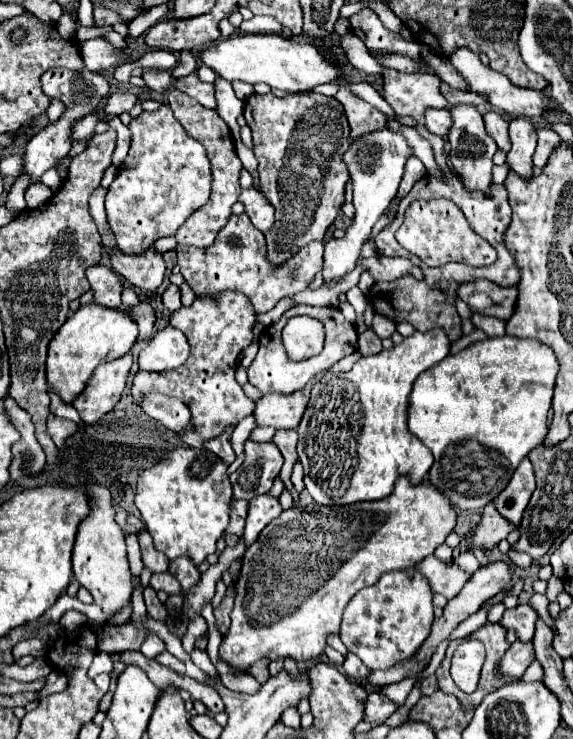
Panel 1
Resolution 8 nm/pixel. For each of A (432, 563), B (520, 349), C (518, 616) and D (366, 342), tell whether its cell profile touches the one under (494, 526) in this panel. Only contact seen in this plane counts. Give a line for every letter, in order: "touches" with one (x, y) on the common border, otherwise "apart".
A: apart
B: touches (485, 506)
C: apart
D: apart

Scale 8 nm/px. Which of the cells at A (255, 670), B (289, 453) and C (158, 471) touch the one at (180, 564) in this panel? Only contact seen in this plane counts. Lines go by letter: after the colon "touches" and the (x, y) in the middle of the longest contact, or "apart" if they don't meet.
A: apart
B: apart
C: touches (186, 555)

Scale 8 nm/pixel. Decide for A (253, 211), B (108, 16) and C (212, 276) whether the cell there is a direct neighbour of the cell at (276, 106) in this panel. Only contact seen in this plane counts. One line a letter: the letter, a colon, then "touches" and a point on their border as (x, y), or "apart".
A: touches (270, 206)
B: apart
C: touches (289, 258)

